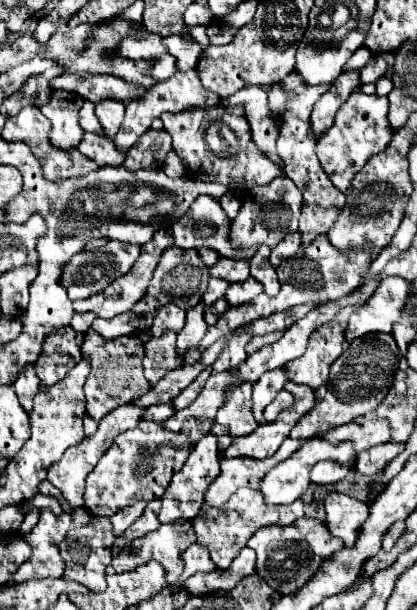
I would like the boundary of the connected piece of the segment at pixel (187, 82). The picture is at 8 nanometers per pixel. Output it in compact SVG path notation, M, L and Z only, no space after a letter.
M195 69L175 73L167 81L155 83L143 97L139 97L135 101L129 101L123 125L117 133L117 145L119 145L119 149L127 151L139 139L139 135L143 135L151 127L151 121L157 119L161 113L181 113L181 111L189 111L189 109L209 109L209 107L217 107L221 103L223 103L223 97L219 97L217 93L207 93L203 89L203 85L199 85L199 77L197 77Z

